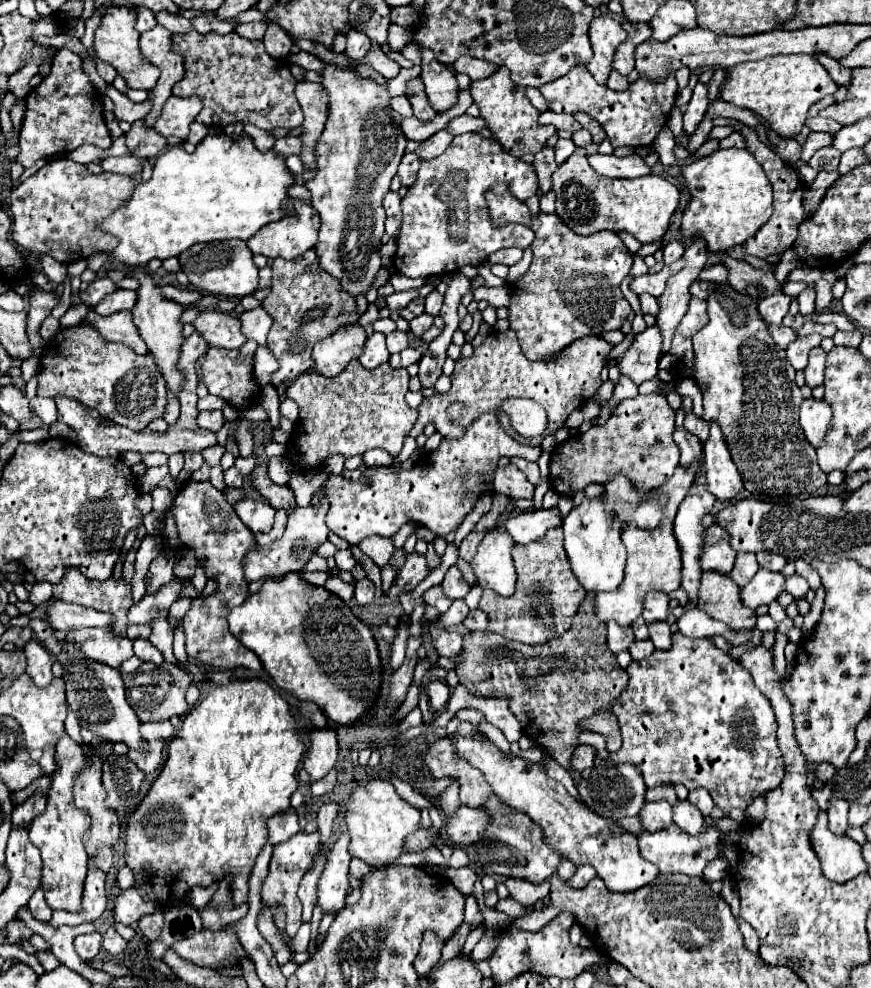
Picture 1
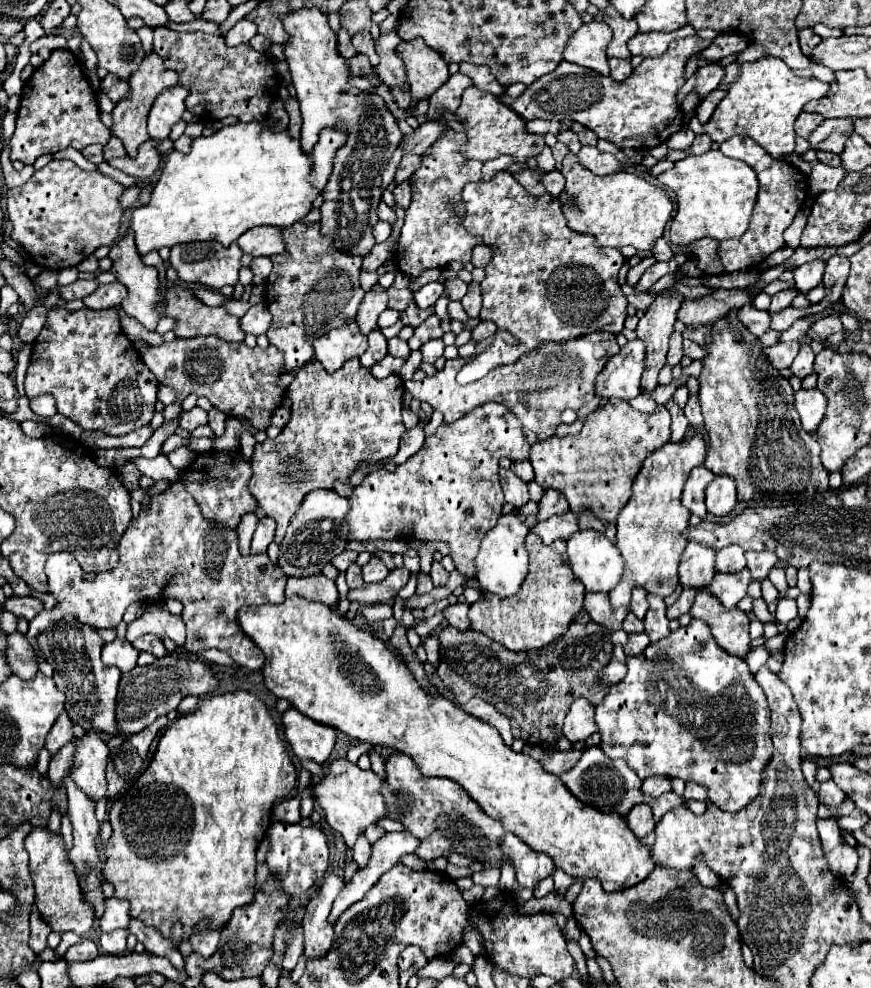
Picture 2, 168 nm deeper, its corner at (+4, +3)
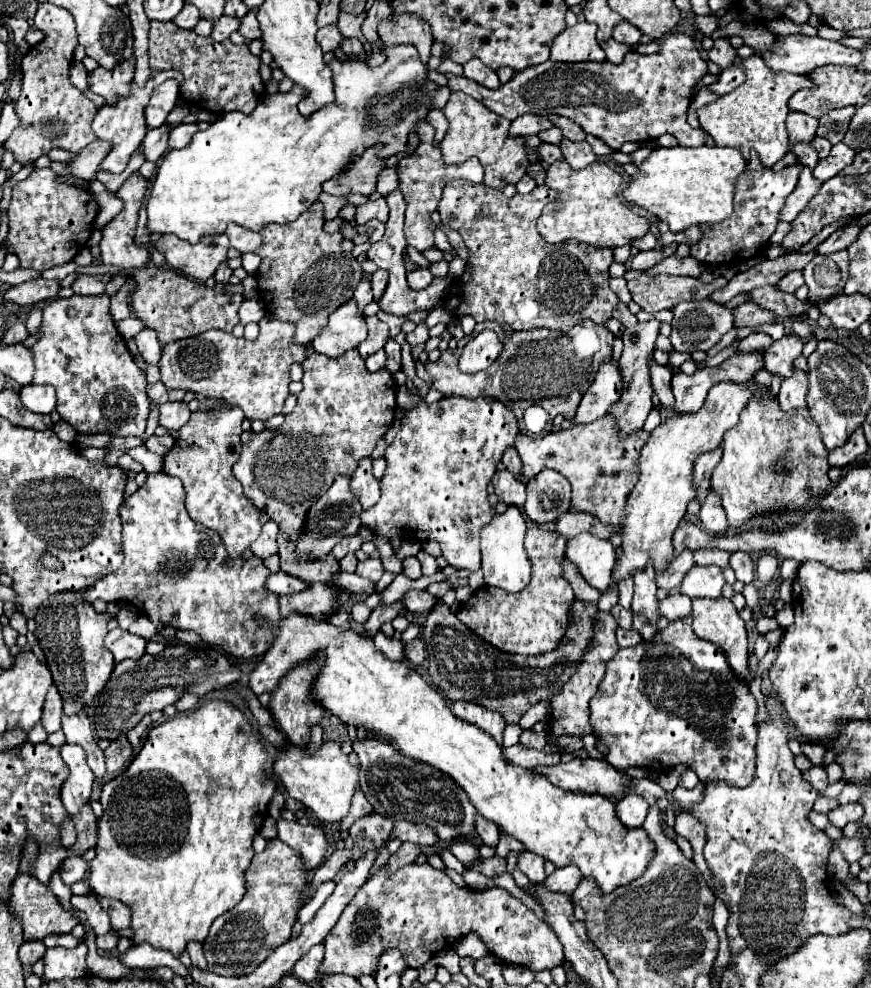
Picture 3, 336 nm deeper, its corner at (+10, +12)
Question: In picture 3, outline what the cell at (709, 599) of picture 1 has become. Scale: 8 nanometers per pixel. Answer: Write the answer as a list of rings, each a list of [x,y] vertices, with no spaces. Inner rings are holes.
[[[698,599],[692,601],[692,615],[694,615],[694,633],[710,643],[716,643],[724,653],[730,669],[734,675],[748,685],[748,641],[746,641],[746,627],[740,619],[736,607],[730,599]]]

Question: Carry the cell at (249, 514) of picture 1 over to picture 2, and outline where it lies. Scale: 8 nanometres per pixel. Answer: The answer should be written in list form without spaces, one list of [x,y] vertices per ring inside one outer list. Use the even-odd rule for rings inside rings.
[[[268,516],[258,518],[258,526],[252,538],[252,552],[266,552],[268,544],[274,540],[274,530],[276,530],[276,524],[272,518]]]

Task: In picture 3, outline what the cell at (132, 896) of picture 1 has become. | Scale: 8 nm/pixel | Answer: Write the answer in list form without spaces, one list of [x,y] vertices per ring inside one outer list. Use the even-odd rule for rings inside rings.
[[[72,895],[70,903],[74,909],[86,913],[86,919],[96,935],[104,935],[112,929],[108,913],[100,907],[100,903],[94,899],[94,895]]]

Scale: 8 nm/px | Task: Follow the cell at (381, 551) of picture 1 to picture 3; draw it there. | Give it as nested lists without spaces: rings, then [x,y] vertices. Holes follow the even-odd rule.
[[[368,557],[368,559],[360,561],[358,567],[356,567],[356,575],[370,579],[374,583],[382,577],[382,573],[384,573],[384,569],[382,569],[382,561],[378,557]]]

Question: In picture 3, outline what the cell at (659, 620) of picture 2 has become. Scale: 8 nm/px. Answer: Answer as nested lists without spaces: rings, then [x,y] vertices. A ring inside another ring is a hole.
[[[648,563],[642,571],[634,573],[634,599],[632,599],[632,629],[642,635],[644,641],[650,641],[656,633],[658,621],[658,599],[656,599],[656,571],[654,565]]]

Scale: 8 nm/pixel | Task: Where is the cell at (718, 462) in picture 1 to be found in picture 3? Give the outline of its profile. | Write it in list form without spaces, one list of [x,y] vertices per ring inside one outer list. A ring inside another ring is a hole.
[[[708,493],[706,501],[702,503],[702,509],[698,513],[698,519],[704,527],[704,531],[708,533],[724,533],[728,529],[728,523],[726,523],[726,511],[722,509],[722,501],[718,497],[718,493]]]

